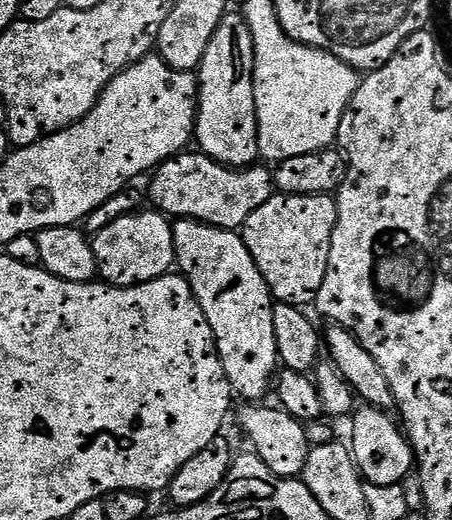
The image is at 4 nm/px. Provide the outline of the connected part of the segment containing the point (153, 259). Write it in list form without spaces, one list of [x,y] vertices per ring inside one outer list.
[[[155,209],[146,210],[114,220],[114,224],[102,228],[92,238],[99,277],[109,286],[146,284],[158,280],[176,266],[173,223]]]

